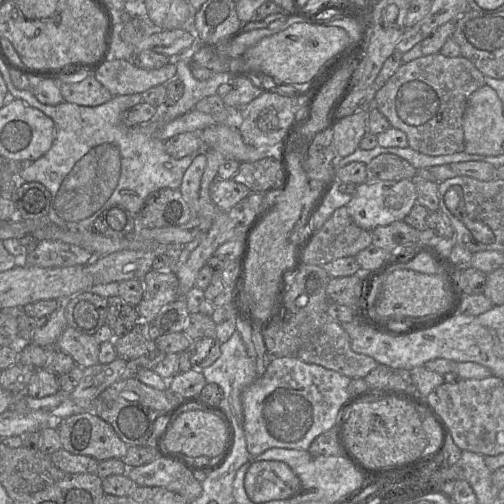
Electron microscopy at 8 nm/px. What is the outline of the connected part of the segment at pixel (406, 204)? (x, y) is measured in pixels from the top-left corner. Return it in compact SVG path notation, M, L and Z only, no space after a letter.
M415 180L366 181L358 185L355 194L346 206L354 222L359 227L371 231L377 226L387 226L392 222L403 220L417 203L417 198Z

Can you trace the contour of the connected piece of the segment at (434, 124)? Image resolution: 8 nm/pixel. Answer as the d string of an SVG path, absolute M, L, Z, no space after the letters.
M441 53L423 55L406 64L402 64L380 88L375 96L375 107L386 116L392 127L403 131L409 146L423 154L431 156L448 155L465 149L463 115L472 93L486 85L485 76L477 67L462 55L447 57Z

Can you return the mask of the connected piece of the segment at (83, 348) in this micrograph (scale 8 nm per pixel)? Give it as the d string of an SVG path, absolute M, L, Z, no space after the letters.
M66 327L55 343L55 348L69 355L83 369L97 365L100 344L94 336Z

